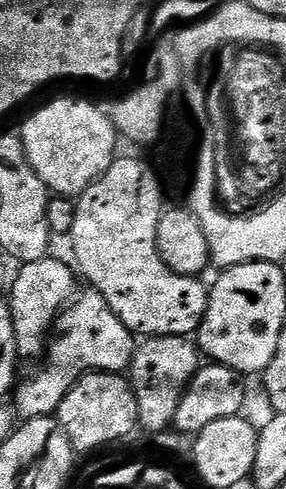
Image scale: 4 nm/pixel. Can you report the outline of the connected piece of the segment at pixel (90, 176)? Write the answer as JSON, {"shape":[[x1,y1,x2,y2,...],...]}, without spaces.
{"shape":[[56,98,36,110,18,131,28,163,53,195,75,199,94,184,118,157,118,133,108,114,80,98]]}

